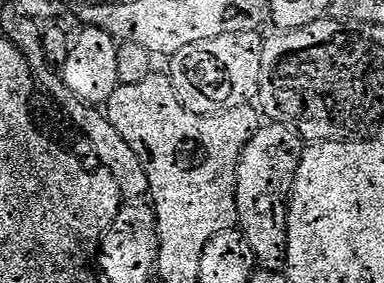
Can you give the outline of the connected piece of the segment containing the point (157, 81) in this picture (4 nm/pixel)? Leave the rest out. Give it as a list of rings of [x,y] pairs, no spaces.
[[[168,75],[145,76],[134,84],[122,82],[117,85],[115,94],[111,94],[107,105],[107,115],[115,130],[129,143],[132,150],[143,162],[143,170],[147,170],[149,196],[152,197],[165,186],[165,198],[177,202],[179,216],[185,222],[205,222],[209,226],[205,232],[209,237],[223,234],[223,230],[237,228],[237,163],[241,161],[243,150],[249,139],[257,133],[259,112],[256,107],[241,104],[226,112],[216,112],[210,116],[200,116],[189,112],[177,100],[175,86]]]

